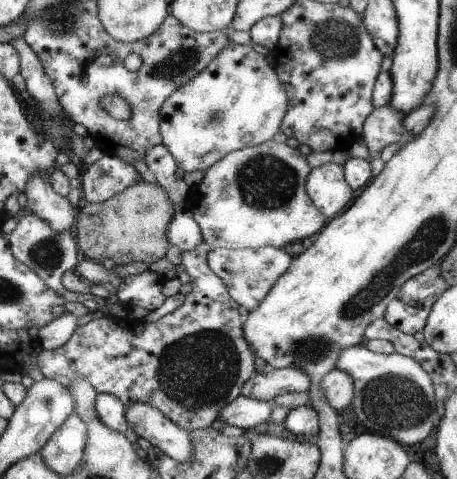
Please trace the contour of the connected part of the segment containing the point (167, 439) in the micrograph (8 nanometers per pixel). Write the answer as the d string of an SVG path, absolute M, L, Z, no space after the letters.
M142 402L130 404L126 407L126 421L138 437L160 448L172 460L186 462L194 458L196 448L191 434L170 421L158 408Z

